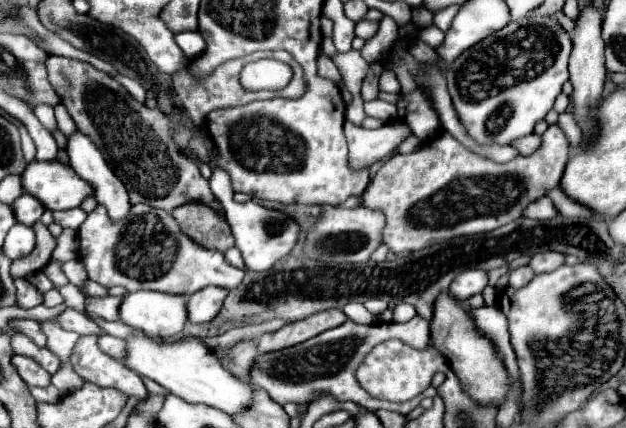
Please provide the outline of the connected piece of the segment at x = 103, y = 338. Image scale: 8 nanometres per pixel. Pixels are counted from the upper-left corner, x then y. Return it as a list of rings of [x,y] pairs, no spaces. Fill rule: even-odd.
[[[98,335],[98,347],[108,353],[110,357],[122,361],[124,359],[124,341],[122,339],[116,339],[112,335]]]

